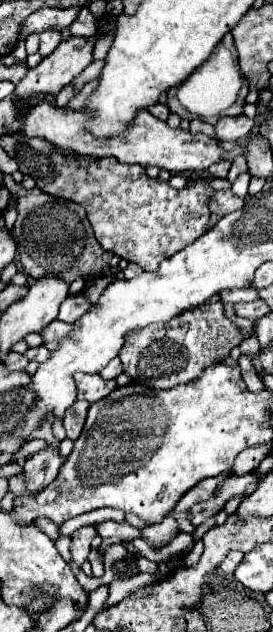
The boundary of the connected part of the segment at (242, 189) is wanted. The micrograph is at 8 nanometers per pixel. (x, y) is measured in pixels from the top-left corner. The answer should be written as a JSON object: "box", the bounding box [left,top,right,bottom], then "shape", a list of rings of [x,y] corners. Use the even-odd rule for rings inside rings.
{"box":[233,173,251,197],"shape":[[[241,173],[237,179],[235,179],[235,183],[233,183],[233,193],[237,195],[237,197],[247,197],[247,187],[249,187],[249,181],[251,181],[251,175],[249,173]]]}

